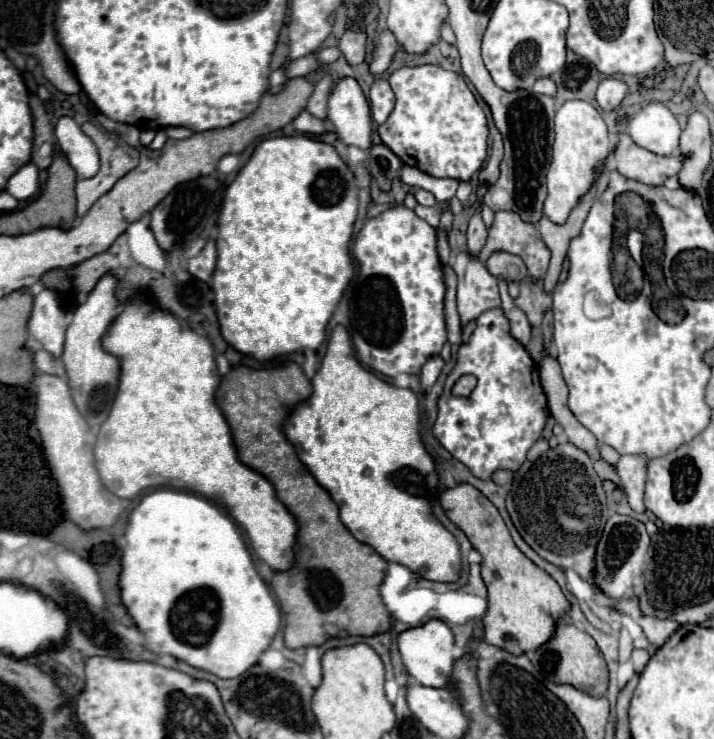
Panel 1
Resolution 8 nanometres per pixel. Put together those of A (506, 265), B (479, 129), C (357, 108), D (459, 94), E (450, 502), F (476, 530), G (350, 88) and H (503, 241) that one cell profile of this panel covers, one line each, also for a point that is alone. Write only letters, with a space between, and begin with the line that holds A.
A
B D
C G
E F
H

